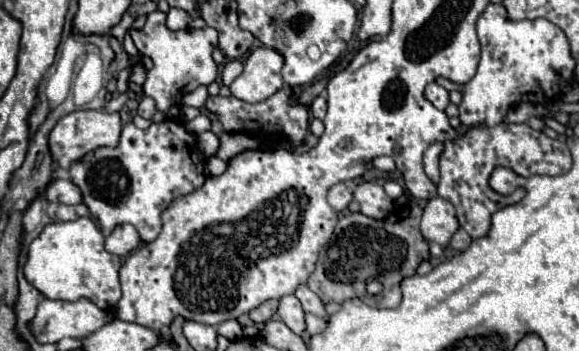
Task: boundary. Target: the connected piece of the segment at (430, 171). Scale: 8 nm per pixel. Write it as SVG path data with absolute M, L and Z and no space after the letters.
M440 142L432 144L432 146L424 152L424 168L426 168L428 178L430 178L434 184L438 184L438 180L440 180L440 172L438 172L440 152L442 152L442 144L440 144Z

